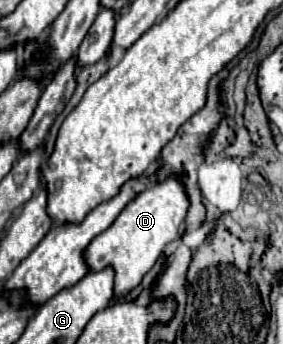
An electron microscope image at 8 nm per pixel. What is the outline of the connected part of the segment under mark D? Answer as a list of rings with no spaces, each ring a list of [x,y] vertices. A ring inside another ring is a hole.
[[[175,173],[169,175],[165,181],[153,183],[145,189],[135,201],[131,201],[115,223],[97,235],[85,251],[85,259],[91,271],[99,271],[107,265],[115,267],[115,297],[129,293],[137,287],[143,275],[155,265],[155,261],[163,255],[165,247],[177,239],[179,227],[185,221],[189,209],[189,197],[183,179]]]

